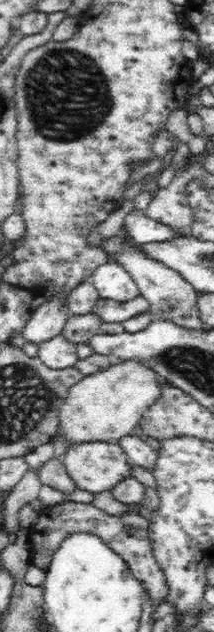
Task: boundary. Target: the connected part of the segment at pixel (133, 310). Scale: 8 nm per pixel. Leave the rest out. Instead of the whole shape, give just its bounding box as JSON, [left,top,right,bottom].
[92,296,151,323]

